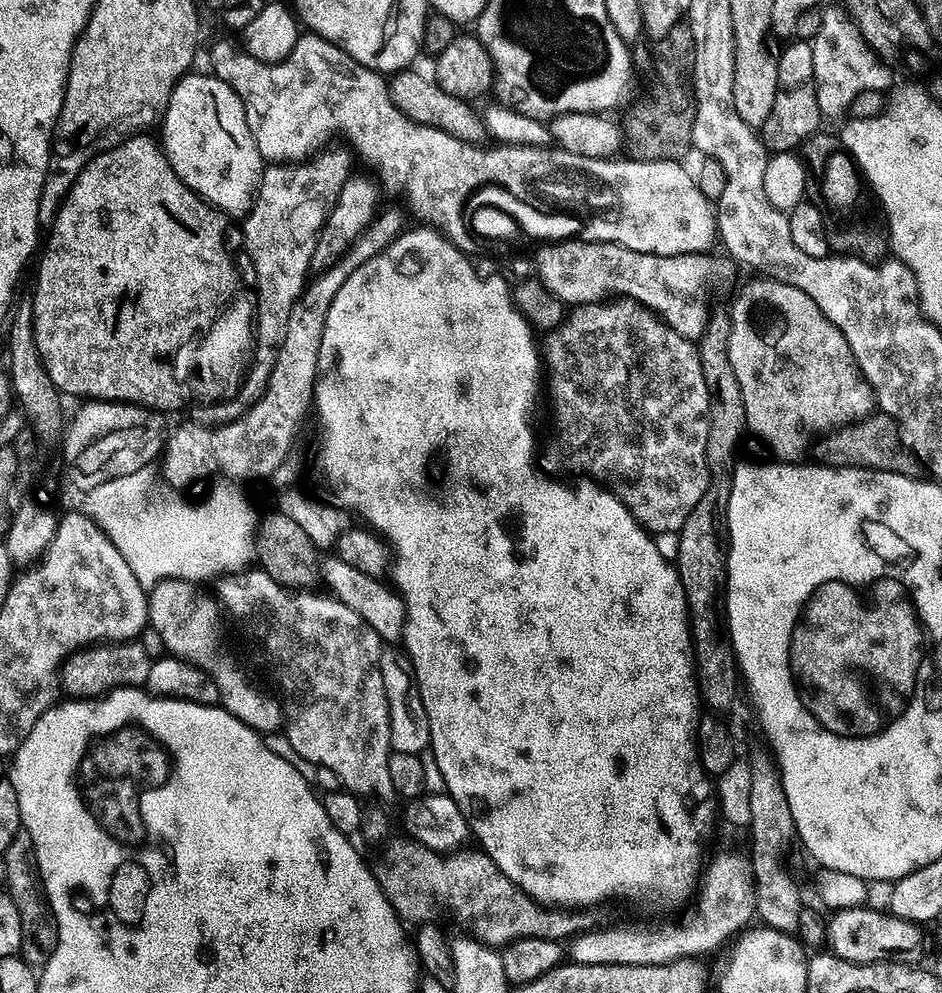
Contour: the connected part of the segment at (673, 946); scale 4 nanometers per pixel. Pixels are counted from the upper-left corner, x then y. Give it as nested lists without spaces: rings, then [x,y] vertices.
[[[720,852],[709,864],[707,861],[698,895],[691,908],[692,913],[681,924],[668,924],[665,928],[585,930],[571,937],[566,948],[567,955],[573,964],[626,966],[669,964],[674,960],[706,955],[704,953],[720,947],[728,939],[731,941],[753,923],[756,916],[756,879],[752,873],[751,859],[745,853],[743,856],[740,852]]]

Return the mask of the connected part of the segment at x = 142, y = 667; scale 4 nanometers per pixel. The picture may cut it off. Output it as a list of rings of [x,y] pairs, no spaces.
[[[140,642],[97,644],[82,648],[65,660],[60,669],[60,687],[65,697],[77,700],[107,696],[115,688],[139,688],[147,685],[153,659],[153,653],[148,653]]]

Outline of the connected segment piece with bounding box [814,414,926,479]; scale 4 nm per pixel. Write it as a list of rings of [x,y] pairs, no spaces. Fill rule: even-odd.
[[[874,414],[864,421],[827,433],[817,443],[814,452],[819,455],[821,463],[831,468],[874,469],[916,479],[921,479],[926,472],[922,461],[900,440],[899,425],[883,414]]]

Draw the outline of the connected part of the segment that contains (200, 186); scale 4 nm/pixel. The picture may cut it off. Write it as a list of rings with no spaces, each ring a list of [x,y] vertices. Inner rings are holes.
[[[185,74],[172,87],[172,93],[168,99],[168,105],[162,113],[162,125],[164,124],[164,140],[162,147],[164,157],[174,174],[185,184],[191,192],[195,192],[201,200],[219,208],[229,218],[243,218],[252,208],[252,202],[256,198],[256,187],[260,185],[260,174],[266,167],[266,161],[261,156],[250,130],[246,126],[244,107],[234,94],[234,90],[222,82],[215,74],[208,76],[192,76]]]

